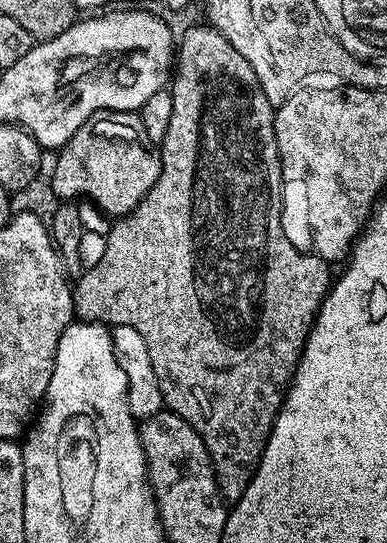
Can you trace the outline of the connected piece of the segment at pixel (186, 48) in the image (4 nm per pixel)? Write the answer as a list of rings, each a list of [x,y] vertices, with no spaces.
[[[201,23],[186,30],[181,37],[179,34],[174,72],[170,77],[170,92],[174,99],[174,111],[170,115],[170,127],[164,140],[158,145],[158,179],[154,187],[150,187],[142,203],[134,207],[132,213],[127,213],[113,224],[116,226],[109,231],[104,254],[97,259],[96,266],[88,270],[85,268],[79,274],[80,282],[75,282],[72,304],[75,316],[81,321],[99,321],[109,327],[134,327],[134,331],[138,331],[138,335],[146,339],[146,351],[150,351],[150,363],[154,363],[154,375],[158,375],[158,387],[162,387],[165,406],[186,419],[186,423],[190,423],[190,427],[194,427],[194,431],[202,435],[202,443],[206,443],[206,451],[216,472],[216,486],[220,489],[220,495],[225,502],[235,503],[246,491],[250,479],[260,465],[260,456],[268,442],[272,424],[280,413],[280,404],[284,401],[284,394],[300,361],[300,350],[304,348],[312,320],[316,318],[334,277],[333,274],[328,274],[329,262],[313,253],[296,249],[282,231],[280,210],[284,180],[280,170],[280,152],[274,135],[276,109],[270,99],[266,99],[254,75],[254,67],[250,67],[250,63],[246,63],[246,59],[242,59],[242,55],[234,51],[232,44],[217,29]]]

